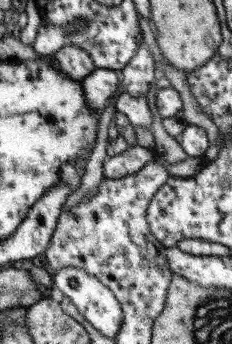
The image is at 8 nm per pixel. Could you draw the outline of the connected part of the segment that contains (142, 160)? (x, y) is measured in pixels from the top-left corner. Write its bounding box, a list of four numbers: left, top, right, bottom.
[101,146,153,179]

